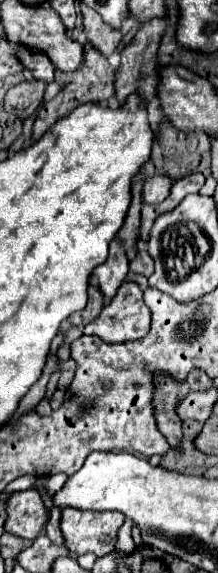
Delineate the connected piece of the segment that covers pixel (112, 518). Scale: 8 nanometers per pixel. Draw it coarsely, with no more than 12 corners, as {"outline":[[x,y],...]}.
{"outline":[[62,509],[72,555],[104,557],[124,515]]}

